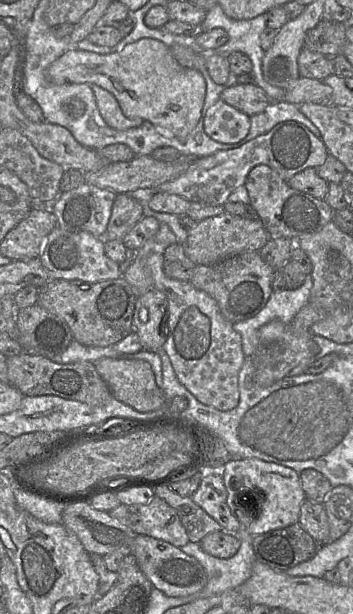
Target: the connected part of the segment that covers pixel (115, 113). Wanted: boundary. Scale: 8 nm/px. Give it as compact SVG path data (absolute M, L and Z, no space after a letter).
M90 85L97 102L97 107L102 118L108 126L116 130L127 130L139 127L144 120L141 118L129 118L125 116L113 94L99 85Z

